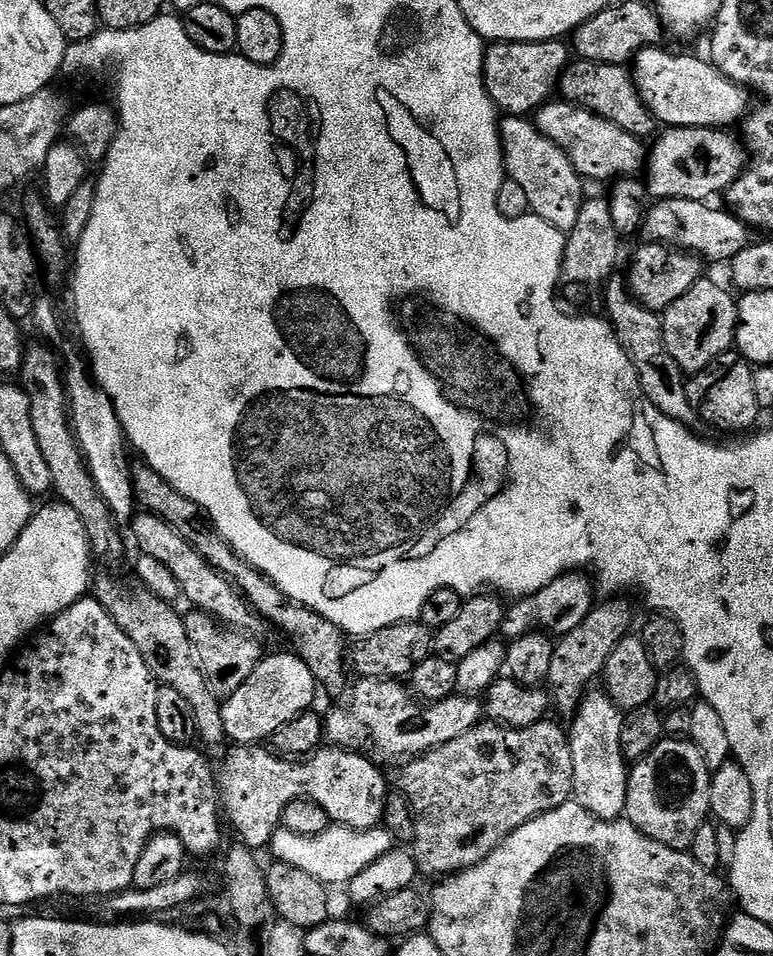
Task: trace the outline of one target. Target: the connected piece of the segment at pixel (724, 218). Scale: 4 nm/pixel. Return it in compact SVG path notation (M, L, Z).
M656 200L647 209L642 225L643 239L695 253L704 262L731 262L735 256L742 254L742 250L748 248L750 229L738 217L733 216L731 211L719 212L718 209L711 208L712 206L703 200Z

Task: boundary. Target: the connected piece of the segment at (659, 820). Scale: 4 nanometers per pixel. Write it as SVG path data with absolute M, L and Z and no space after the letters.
M664 738L656 743L652 751L647 756L640 758L631 765L628 774L628 797L626 798L626 806L624 807L626 818L634 825L634 827L642 834L646 834L650 838L654 838L654 842L662 842L662 846L670 846L679 852L688 852L694 842L694 834L698 834L698 826L706 823L710 816L710 782L712 781L712 773L708 771L706 762L702 758L702 754L692 745L692 741L687 738Z

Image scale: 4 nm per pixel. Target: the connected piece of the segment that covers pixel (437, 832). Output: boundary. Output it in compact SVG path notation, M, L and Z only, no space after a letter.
M552 718L542 719L534 726L526 726L525 728L505 728L503 724L481 722L466 734L462 734L462 738L454 738L454 742L446 742L440 748L432 748L428 752L409 759L405 764L408 765L400 772L400 784L398 784L398 788L410 802L412 814L416 818L414 822L416 836L412 839L410 851L416 858L417 869L423 875L425 872L428 876L440 876L436 878L447 878L460 872L463 868L474 867L478 862L482 862L482 858L489 856L514 830L518 830L522 825L530 822L536 816L541 816L558 806L569 803L570 797L573 795L572 745L570 743L570 736L565 729L563 732L552 721Z

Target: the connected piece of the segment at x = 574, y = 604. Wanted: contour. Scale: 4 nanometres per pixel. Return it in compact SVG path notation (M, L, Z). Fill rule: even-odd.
M573 570L564 572L550 586L542 586L532 596L517 599L507 605L504 620L500 624L500 632L508 635L507 639L513 641L528 632L539 630L553 638L570 634L577 626L582 626L586 618L592 613L598 600L598 592L594 587L594 580L587 571Z

